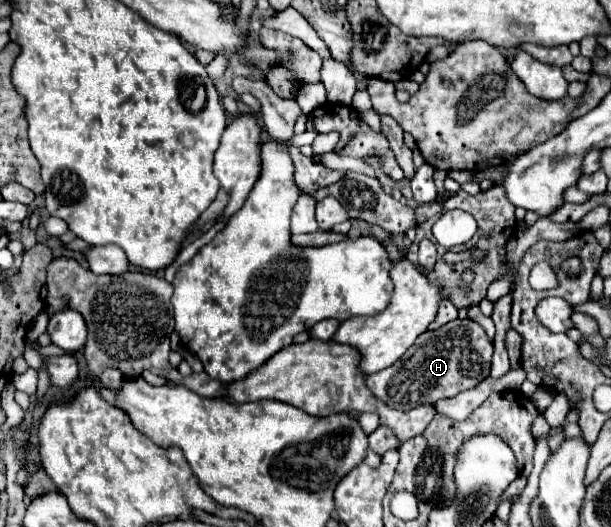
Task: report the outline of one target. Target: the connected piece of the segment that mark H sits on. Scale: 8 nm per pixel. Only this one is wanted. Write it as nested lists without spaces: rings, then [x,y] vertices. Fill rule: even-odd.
[[[456,318],[436,332],[428,330],[420,334],[414,346],[394,366],[366,376],[366,386],[386,406],[394,410],[412,410],[418,404],[434,404],[440,398],[452,398],[488,378],[492,352],[492,342],[474,320]]]

